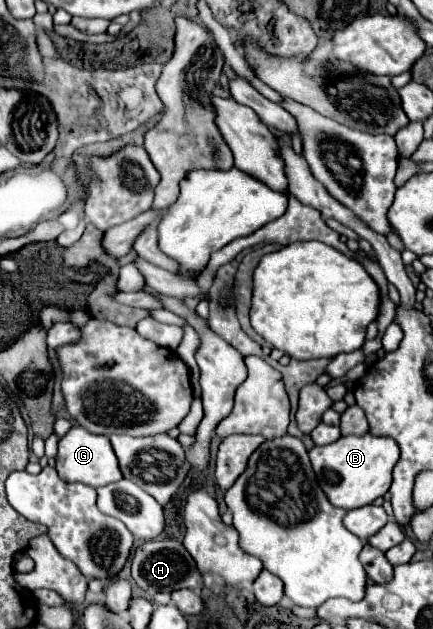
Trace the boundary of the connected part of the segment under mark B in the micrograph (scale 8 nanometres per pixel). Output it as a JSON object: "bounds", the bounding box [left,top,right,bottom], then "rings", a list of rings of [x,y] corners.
{"bounds":[310,435,400,511],"rings":[[[346,435],[338,441],[310,449],[310,461],[316,471],[318,483],[330,503],[350,511],[362,505],[370,505],[374,499],[382,497],[392,483],[392,469],[400,459],[400,449],[392,437],[372,435]]]}

